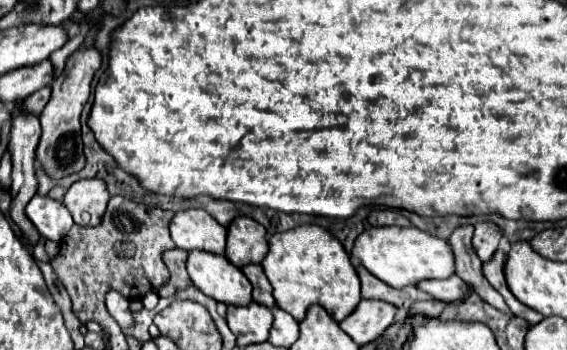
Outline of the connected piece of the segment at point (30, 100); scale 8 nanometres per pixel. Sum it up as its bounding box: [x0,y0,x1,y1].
[23,85,51,115]

